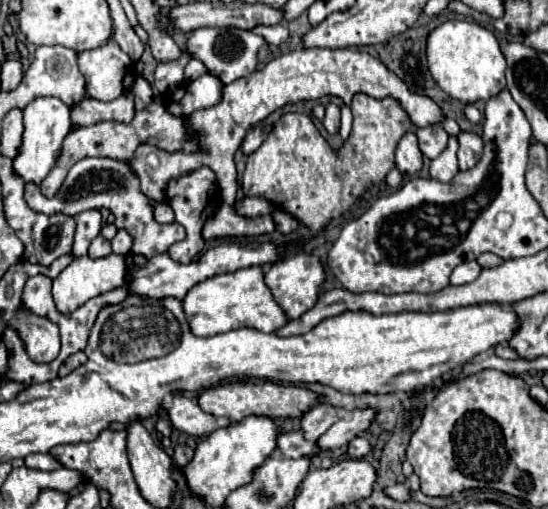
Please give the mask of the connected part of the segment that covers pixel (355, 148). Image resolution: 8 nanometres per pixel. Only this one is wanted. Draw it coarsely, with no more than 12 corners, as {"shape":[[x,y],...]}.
{"shape":[[356,95],[338,151],[282,115],[247,157],[244,195],[312,231],[394,167],[414,127]]}

